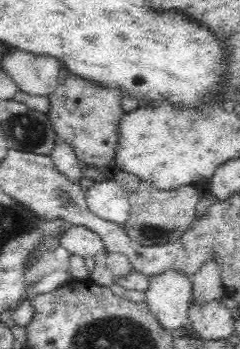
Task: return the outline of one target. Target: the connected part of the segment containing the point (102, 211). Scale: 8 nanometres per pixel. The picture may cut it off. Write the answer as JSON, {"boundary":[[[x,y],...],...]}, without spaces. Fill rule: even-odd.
{"boundary":[[[116,180],[86,183],[86,198],[93,215],[120,226],[128,222],[129,194]]]}

